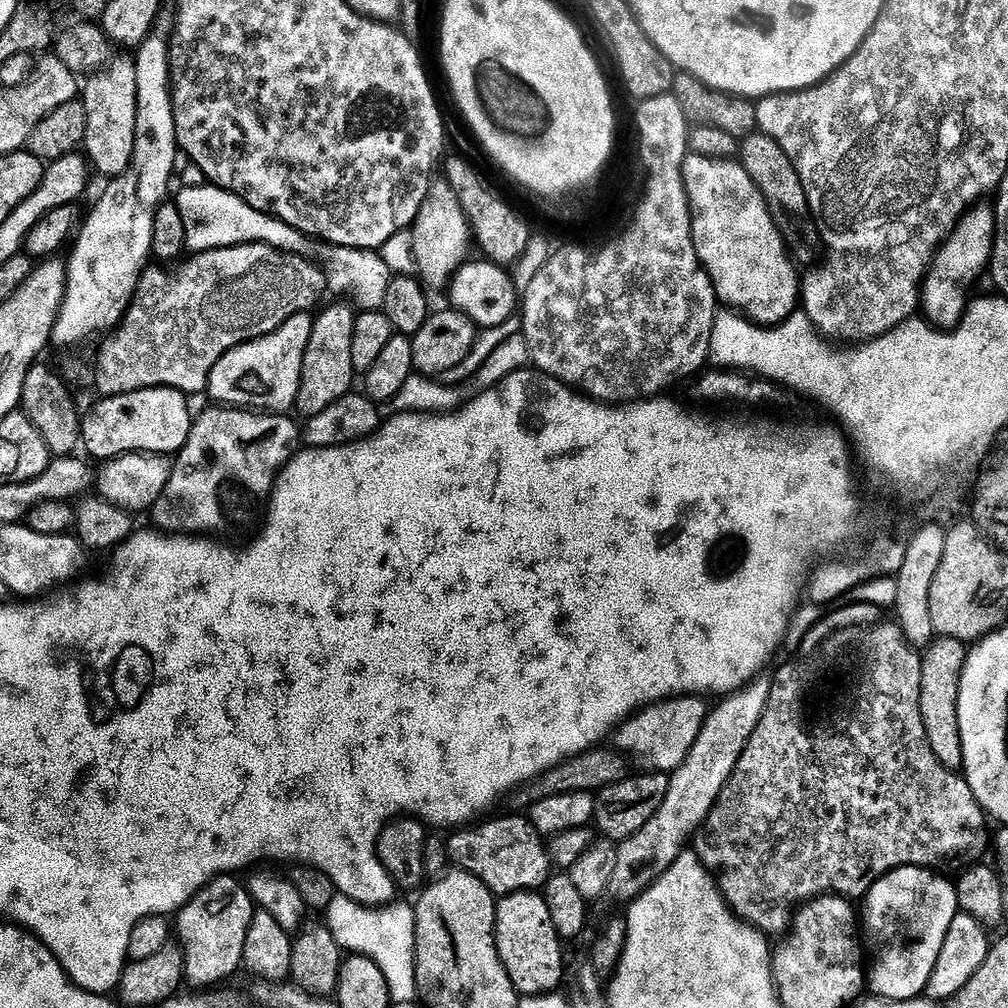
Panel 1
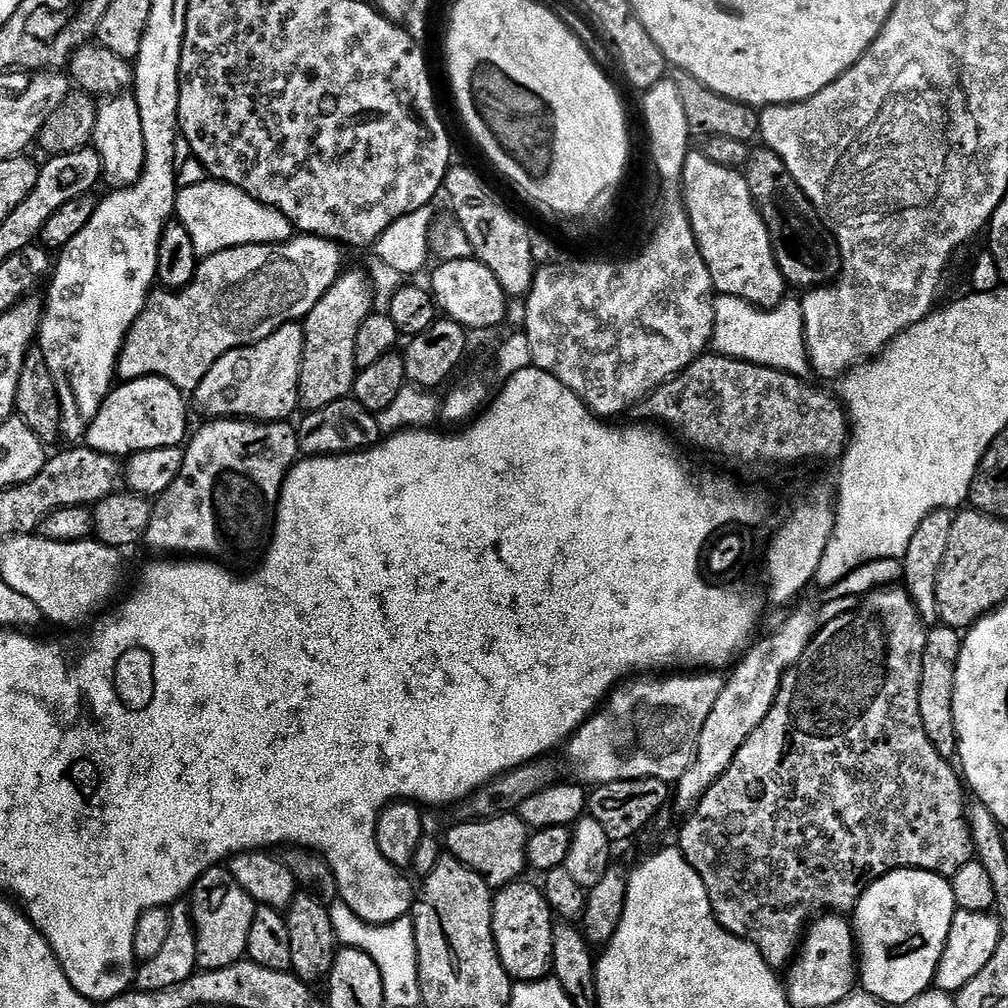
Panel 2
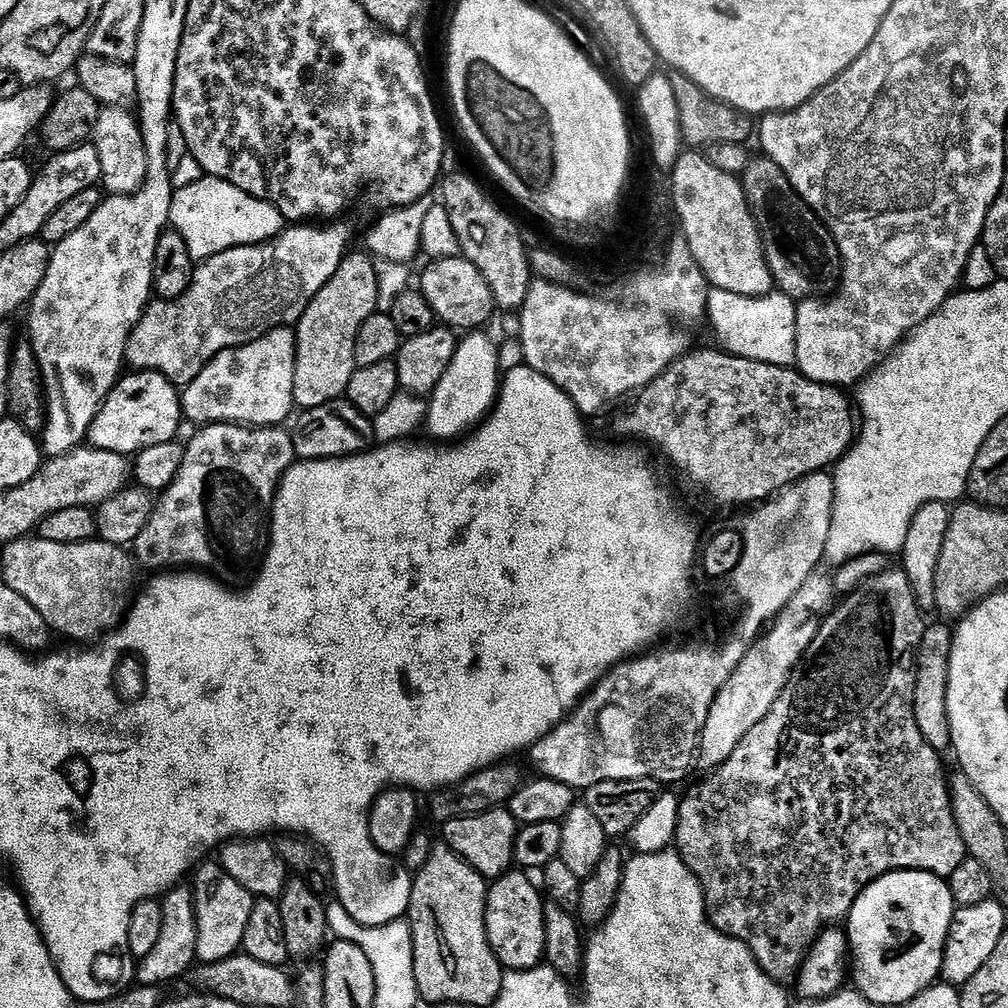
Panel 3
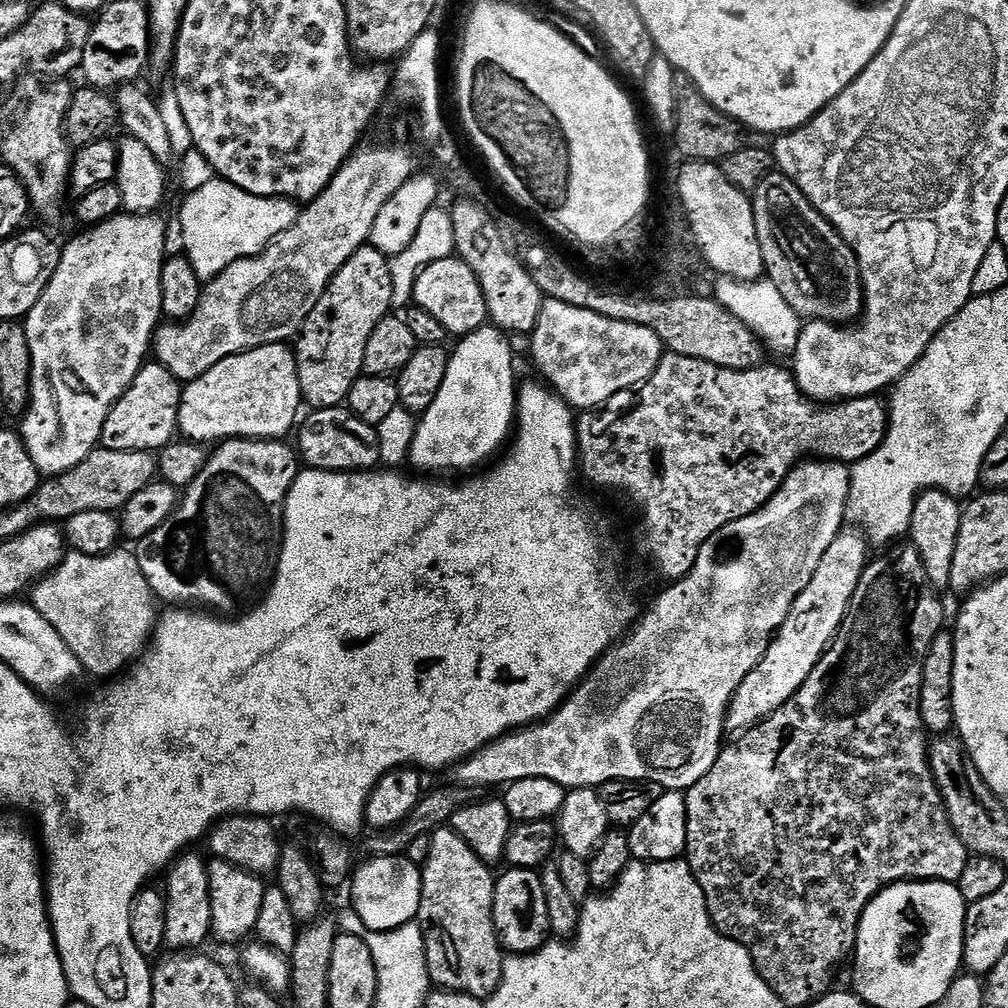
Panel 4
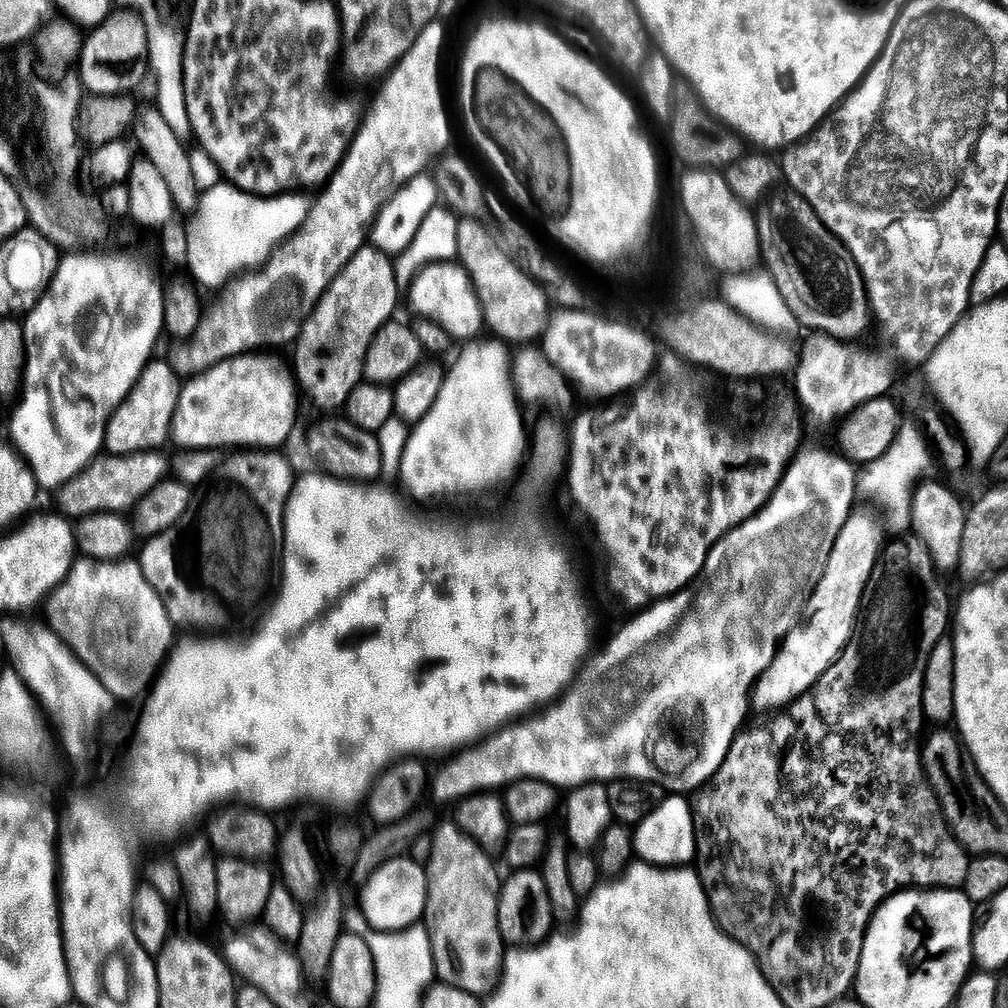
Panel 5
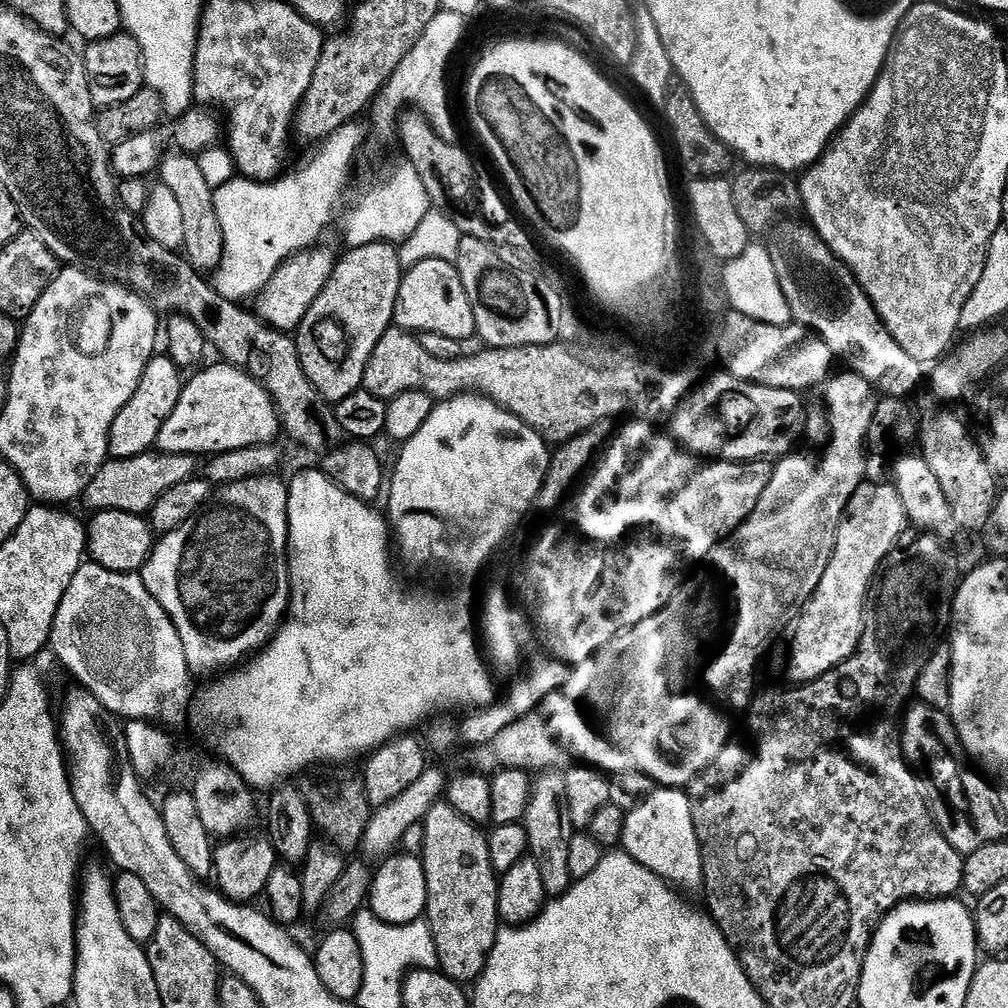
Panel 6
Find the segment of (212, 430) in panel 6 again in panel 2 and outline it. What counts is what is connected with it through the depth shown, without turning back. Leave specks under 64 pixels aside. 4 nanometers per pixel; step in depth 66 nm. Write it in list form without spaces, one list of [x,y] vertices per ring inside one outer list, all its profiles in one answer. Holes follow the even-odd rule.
[[[299,323],[284,324],[270,338],[246,348],[228,352],[202,378],[196,387],[194,399],[208,418],[247,418],[257,422],[284,422],[296,412],[300,404],[300,371],[304,357],[304,329]]]

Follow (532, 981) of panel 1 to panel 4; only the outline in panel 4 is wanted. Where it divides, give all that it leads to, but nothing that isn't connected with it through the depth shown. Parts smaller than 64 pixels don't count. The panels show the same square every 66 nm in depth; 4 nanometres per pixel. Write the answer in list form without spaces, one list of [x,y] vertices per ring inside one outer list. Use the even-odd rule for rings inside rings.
[[[509,867],[507,871],[499,873],[494,890],[492,917],[496,937],[505,953],[518,956],[535,954],[549,943],[552,932],[550,910],[546,910],[546,890],[542,890],[540,872],[530,868],[514,867]]]

